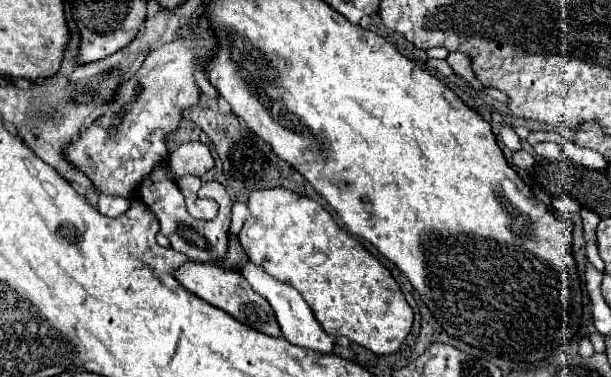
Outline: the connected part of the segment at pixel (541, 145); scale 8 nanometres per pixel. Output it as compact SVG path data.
M538 142L534 146L534 152L544 156L544 158L548 158L548 160L560 160L562 158L562 152L554 142Z

